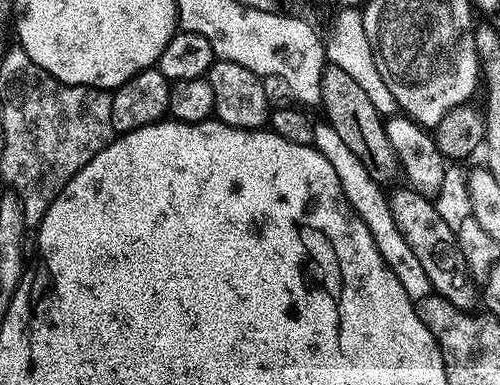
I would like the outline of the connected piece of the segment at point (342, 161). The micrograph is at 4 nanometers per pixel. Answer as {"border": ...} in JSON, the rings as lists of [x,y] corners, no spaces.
{"border":[[[320,121],[315,124],[312,146],[324,157],[328,157],[328,165],[336,169],[336,177],[340,177],[340,185],[344,189],[344,197],[350,203],[350,208],[360,217],[360,221],[368,225],[368,233],[372,233],[372,241],[376,241],[380,257],[386,262],[388,269],[396,273],[396,281],[404,285],[404,293],[408,293],[410,299],[425,299],[422,289],[432,289],[430,282],[428,277],[424,277],[424,268],[420,266],[419,259],[412,257],[412,253],[402,253],[404,249],[408,249],[408,245],[400,241],[402,234],[396,233],[396,225],[392,225],[392,213],[388,213],[390,205],[384,205],[384,200],[388,197],[380,197],[380,193],[376,193],[376,188],[380,185],[372,185],[372,181],[368,181],[370,174],[367,168],[360,169],[360,157],[356,157],[356,153],[352,153],[352,149],[348,149],[348,145],[344,145],[344,141],[339,139],[340,136],[330,130],[329,123]]]}

